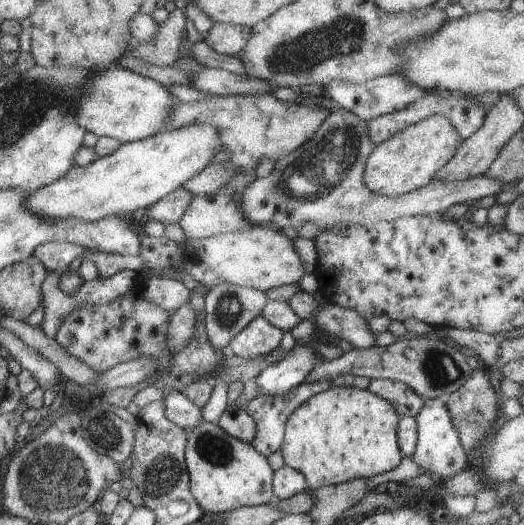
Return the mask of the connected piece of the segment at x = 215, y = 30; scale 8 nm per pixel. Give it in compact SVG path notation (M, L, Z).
M216 22L205 32L203 39L210 50L218 54L235 56L246 46L250 33L251 30L247 26Z

